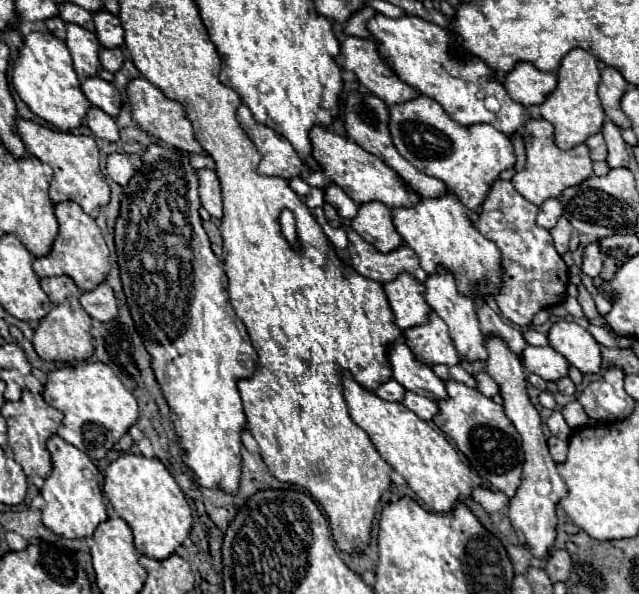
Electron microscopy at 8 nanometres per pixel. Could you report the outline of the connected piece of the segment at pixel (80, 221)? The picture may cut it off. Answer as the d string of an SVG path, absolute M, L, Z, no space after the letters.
M68 200L68 202L58 202L54 206L60 230L58 236L50 248L50 252L46 256L38 256L34 258L34 272L44 278L44 276L60 276L66 274L70 276L76 286L84 292L84 290L92 290L98 284L102 284L110 272L110 250L104 242L104 236L98 228L98 224L94 222L94 218L90 218L76 202Z

